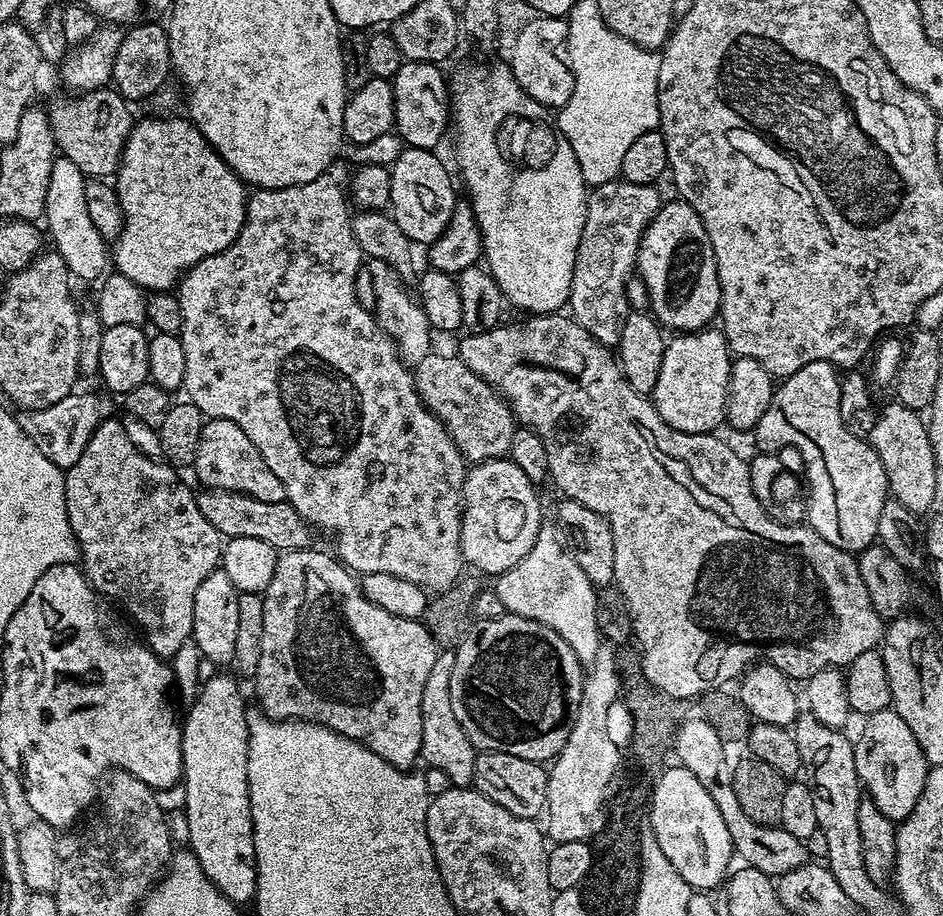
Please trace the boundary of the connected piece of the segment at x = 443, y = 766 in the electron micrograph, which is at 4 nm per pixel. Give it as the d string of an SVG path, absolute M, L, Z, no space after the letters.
M440 650L436 653L434 667L426 677L426 686L422 690L422 746L420 754L423 763L437 768L448 779L449 785L467 788L474 778L474 762L478 750L466 738L466 730L458 726L458 718L454 718L454 706L450 706L450 674L454 674L455 651Z

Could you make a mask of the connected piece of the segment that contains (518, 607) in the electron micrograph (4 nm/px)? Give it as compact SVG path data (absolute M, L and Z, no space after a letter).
M544 526L540 529L537 541L534 542L530 552L516 566L511 566L498 576L495 581L497 584L494 584L494 591L498 594L498 598L502 598L505 613L525 616L534 622L542 622L542 626L550 626L550 630L554 630L554 634L561 636L574 650L574 654L578 654L580 663L588 666L591 665L593 658L600 653L602 647L600 623L596 617L598 592L590 582L590 578L586 578L584 565L566 547L561 533L555 527L552 528Z

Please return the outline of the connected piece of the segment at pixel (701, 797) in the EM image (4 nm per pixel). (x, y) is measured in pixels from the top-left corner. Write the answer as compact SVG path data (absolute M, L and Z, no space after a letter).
M679 766L667 768L655 777L656 785L650 791L650 807L646 812L647 823L652 826L663 854L692 890L713 890L719 884L721 887L730 872L728 863L734 860L730 830L722 822L714 798L710 798L706 786L690 770Z

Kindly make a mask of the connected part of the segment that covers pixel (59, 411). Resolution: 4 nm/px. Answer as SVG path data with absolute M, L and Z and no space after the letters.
M74 390L66 398L54 402L53 406L19 409L15 413L16 421L38 450L62 470L70 469L78 462L100 421L113 415L110 400L112 398L109 395L105 393L94 395L80 391Z

